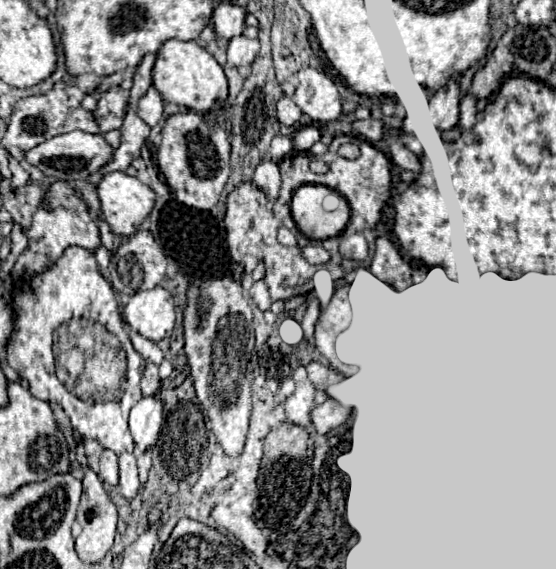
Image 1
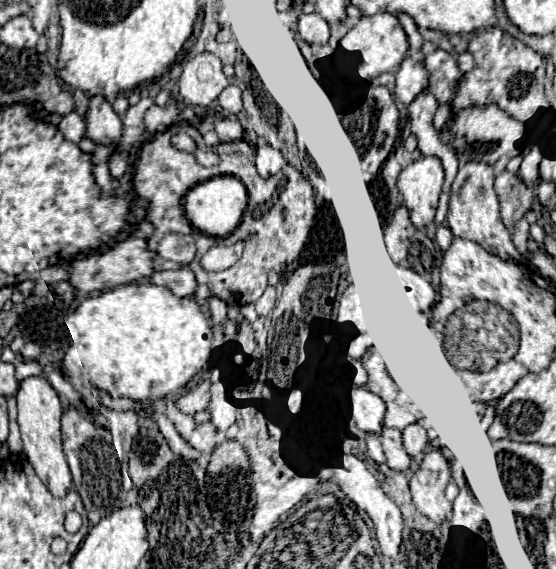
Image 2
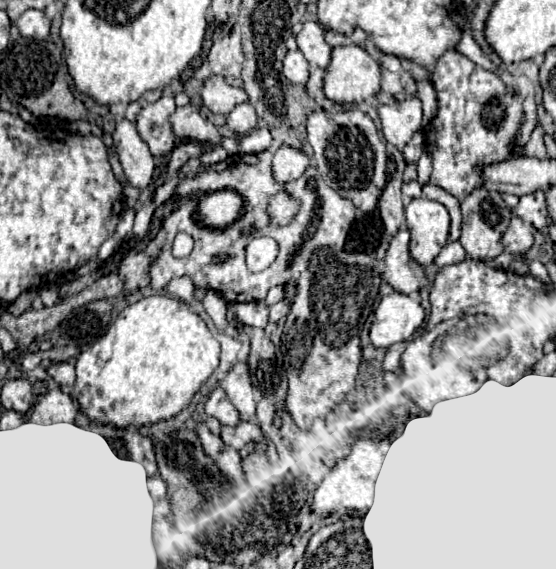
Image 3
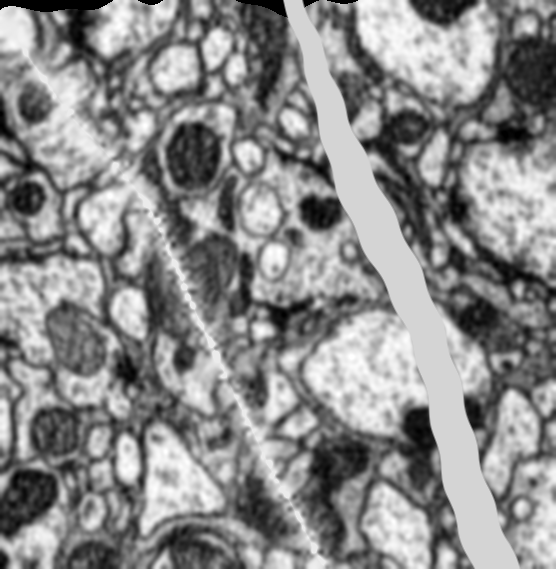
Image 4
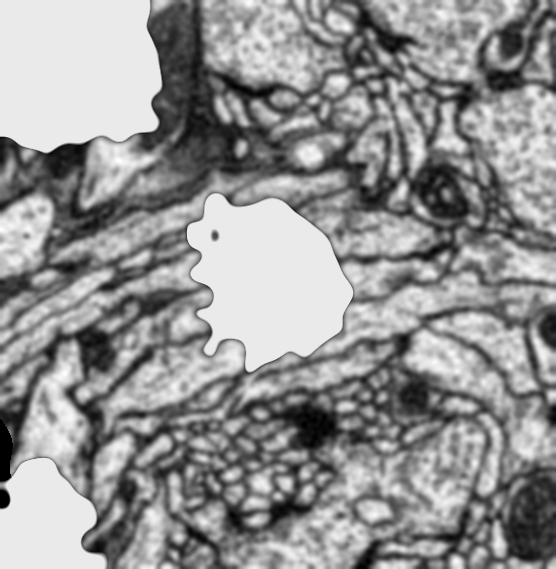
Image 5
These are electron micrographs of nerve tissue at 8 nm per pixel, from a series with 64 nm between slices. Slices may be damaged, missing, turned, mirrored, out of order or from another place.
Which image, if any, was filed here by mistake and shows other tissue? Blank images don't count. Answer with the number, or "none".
5

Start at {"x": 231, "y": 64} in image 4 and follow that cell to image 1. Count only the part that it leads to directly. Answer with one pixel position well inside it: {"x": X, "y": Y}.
{"x": 241, "y": 50}

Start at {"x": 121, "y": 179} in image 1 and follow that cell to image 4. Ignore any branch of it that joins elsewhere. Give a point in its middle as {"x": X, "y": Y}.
{"x": 98, "y": 214}

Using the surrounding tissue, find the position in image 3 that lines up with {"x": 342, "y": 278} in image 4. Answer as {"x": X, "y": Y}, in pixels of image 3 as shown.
{"x": 188, "y": 269}

